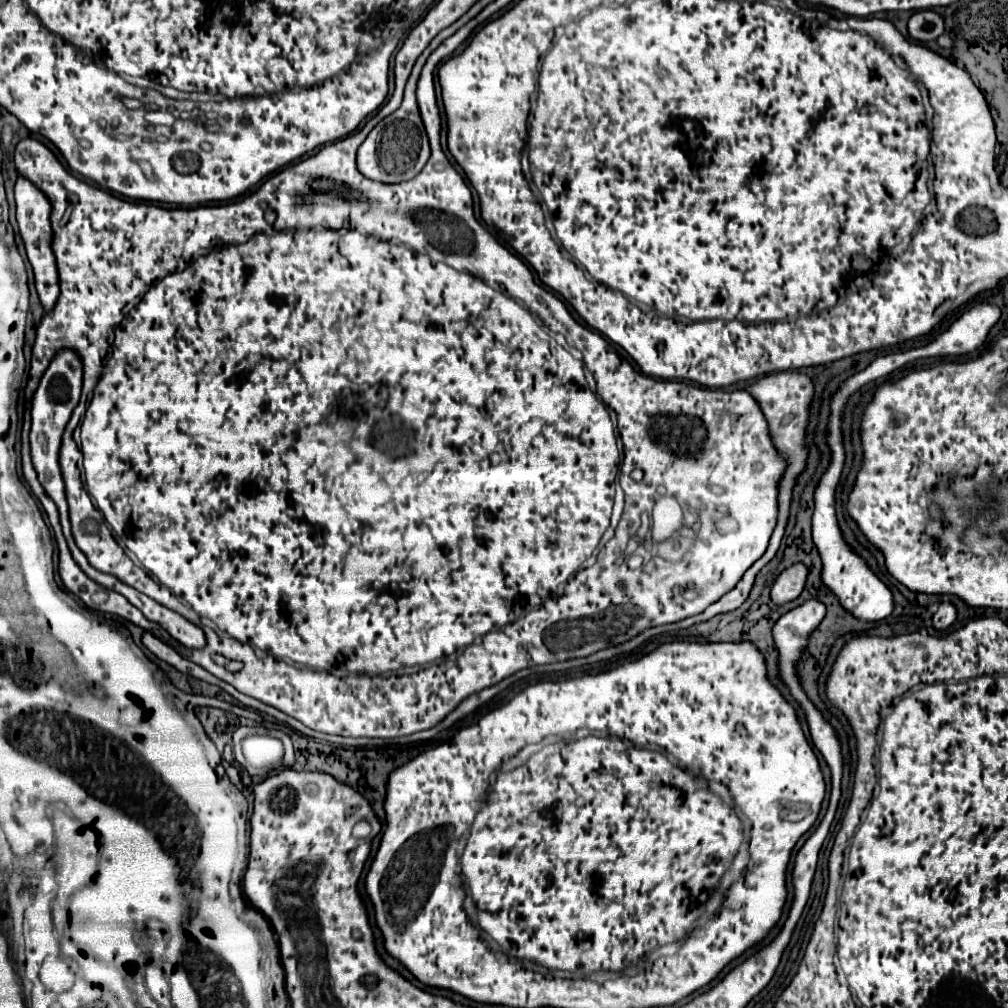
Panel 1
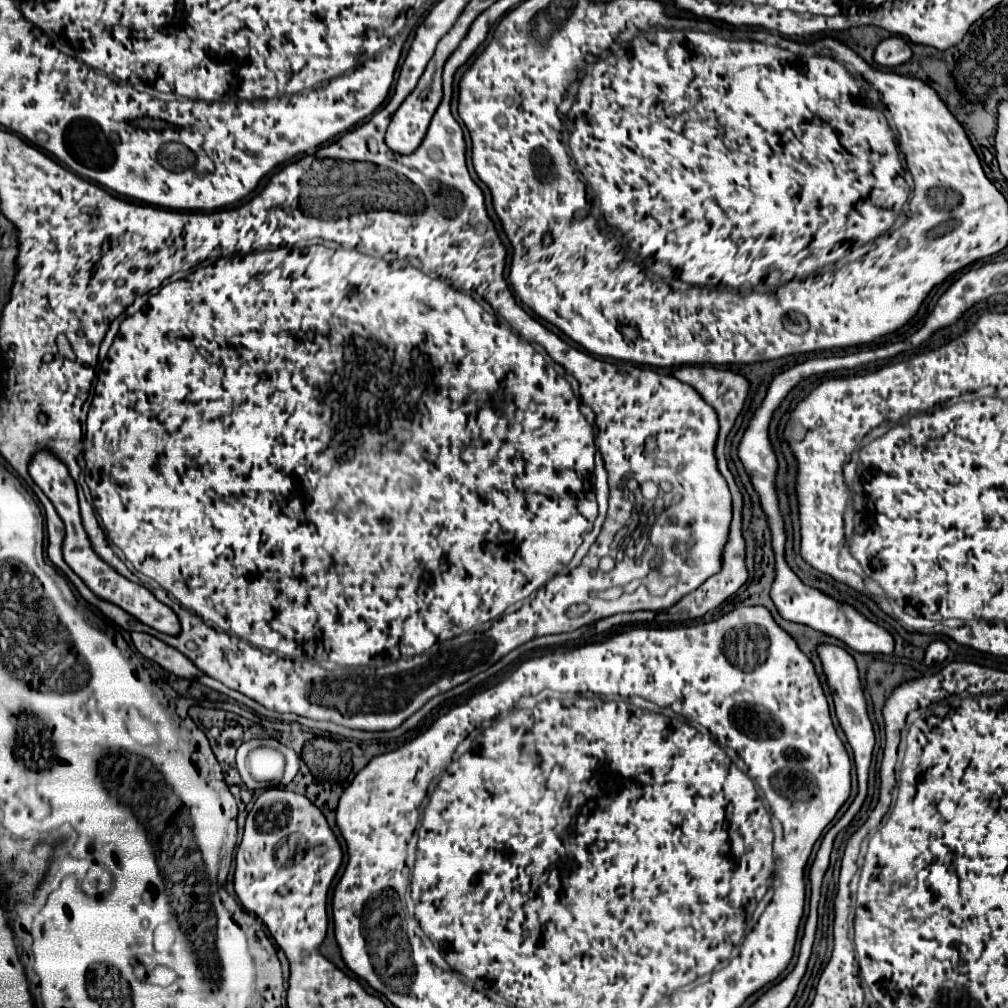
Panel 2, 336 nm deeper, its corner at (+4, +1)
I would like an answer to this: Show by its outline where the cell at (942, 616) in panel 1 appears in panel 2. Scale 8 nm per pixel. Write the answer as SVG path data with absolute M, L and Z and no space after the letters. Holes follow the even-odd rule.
M934 640L928 648L926 648L926 656L924 656L924 662L926 666L932 666L934 662L942 662L946 660L948 656L948 646L944 640Z

